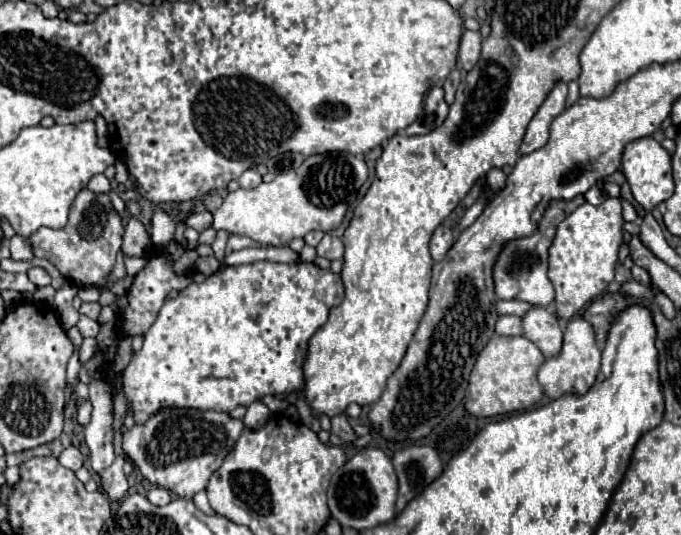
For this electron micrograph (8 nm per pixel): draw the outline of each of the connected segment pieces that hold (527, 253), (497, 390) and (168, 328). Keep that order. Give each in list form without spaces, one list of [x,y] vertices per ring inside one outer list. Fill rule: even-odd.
[[[577,196],[569,202],[563,202],[563,200],[551,202],[547,206],[547,210],[545,210],[545,214],[539,222],[539,228],[533,236],[517,238],[517,240],[511,240],[503,246],[503,250],[501,250],[501,254],[495,262],[495,268],[493,268],[497,298],[501,298],[501,300],[513,300],[515,298],[515,300],[529,302],[533,306],[549,306],[553,302],[555,292],[553,292],[553,284],[547,278],[547,248],[553,242],[553,236],[555,236],[555,230],[557,230],[559,222],[563,218],[567,218],[583,202],[585,202],[583,196]]]
[[[493,336],[479,352],[469,376],[465,410],[473,416],[499,416],[515,410],[527,410],[543,398],[537,382],[537,370],[545,362],[541,350],[525,336]]]
[[[255,262],[255,264],[245,264],[245,266],[229,266],[211,274],[201,284],[191,282],[187,288],[179,290],[177,298],[171,298],[163,304],[157,320],[151,324],[151,328],[145,334],[143,348],[133,354],[129,366],[123,372],[123,396],[127,400],[127,406],[133,410],[135,424],[145,424],[155,412],[161,412],[163,408],[199,408],[199,410],[231,412],[233,408],[249,406],[267,394],[291,394],[291,392],[303,390],[303,364],[307,360],[307,344],[311,336],[327,322],[329,310],[337,306],[341,300],[343,300],[341,276],[329,270],[317,268],[315,264],[307,264],[307,262],[297,262],[297,264]],[[253,282],[259,282],[259,286],[253,286]]]

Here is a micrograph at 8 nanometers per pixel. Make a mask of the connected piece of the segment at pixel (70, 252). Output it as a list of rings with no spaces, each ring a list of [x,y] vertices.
[[[83,188],[71,204],[69,222],[61,230],[39,228],[31,234],[29,242],[33,246],[33,254],[37,258],[47,258],[57,266],[57,270],[77,286],[101,286],[113,264],[115,256],[121,250],[123,224],[119,214],[113,210],[109,194],[95,194]]]

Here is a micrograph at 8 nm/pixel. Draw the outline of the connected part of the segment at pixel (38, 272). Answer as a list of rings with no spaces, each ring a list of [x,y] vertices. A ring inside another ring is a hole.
[[[29,268],[29,270],[27,270],[27,276],[29,276],[29,280],[31,280],[33,284],[37,284],[39,288],[51,284],[51,276],[49,276],[43,268]]]

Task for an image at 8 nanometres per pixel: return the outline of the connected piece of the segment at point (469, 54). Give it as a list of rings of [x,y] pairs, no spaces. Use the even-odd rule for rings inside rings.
[[[463,30],[461,48],[459,48],[459,64],[465,70],[471,70],[481,54],[481,32],[479,30]]]

